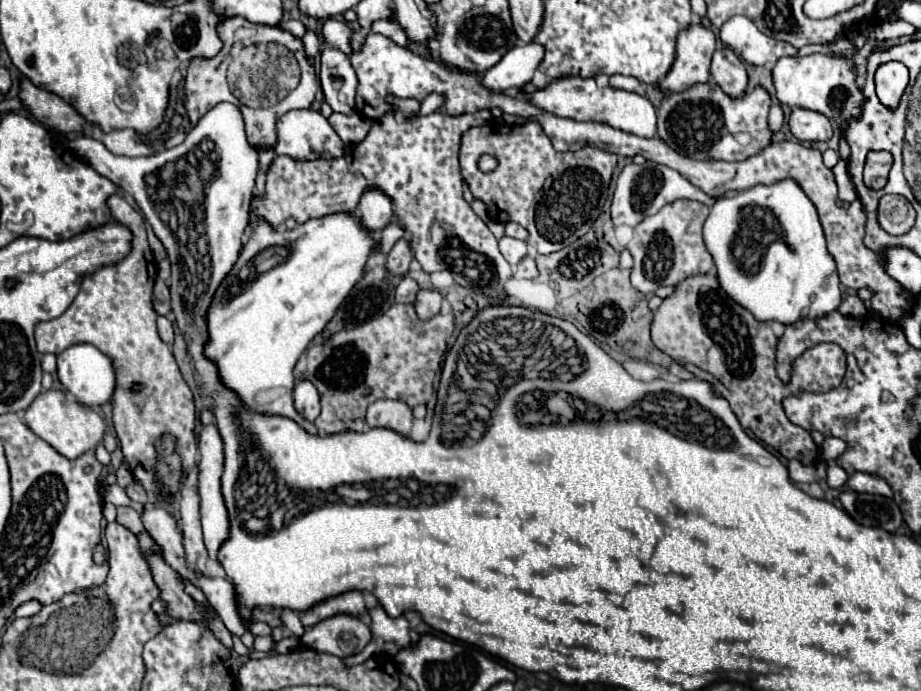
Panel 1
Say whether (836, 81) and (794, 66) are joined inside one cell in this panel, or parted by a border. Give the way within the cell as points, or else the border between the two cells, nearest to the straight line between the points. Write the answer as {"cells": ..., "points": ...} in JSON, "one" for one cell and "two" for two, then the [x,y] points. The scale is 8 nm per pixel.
{"cells":"one","points":[[818,83]]}

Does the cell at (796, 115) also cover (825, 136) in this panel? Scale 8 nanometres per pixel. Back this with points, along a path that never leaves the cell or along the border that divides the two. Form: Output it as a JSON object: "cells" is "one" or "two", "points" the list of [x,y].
{"cells":"one","points":[[815,121]]}

